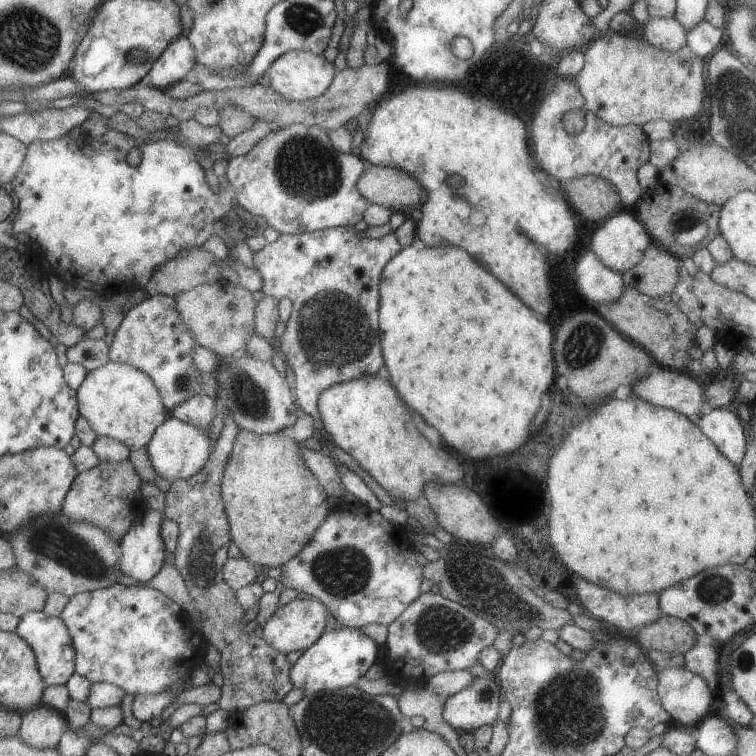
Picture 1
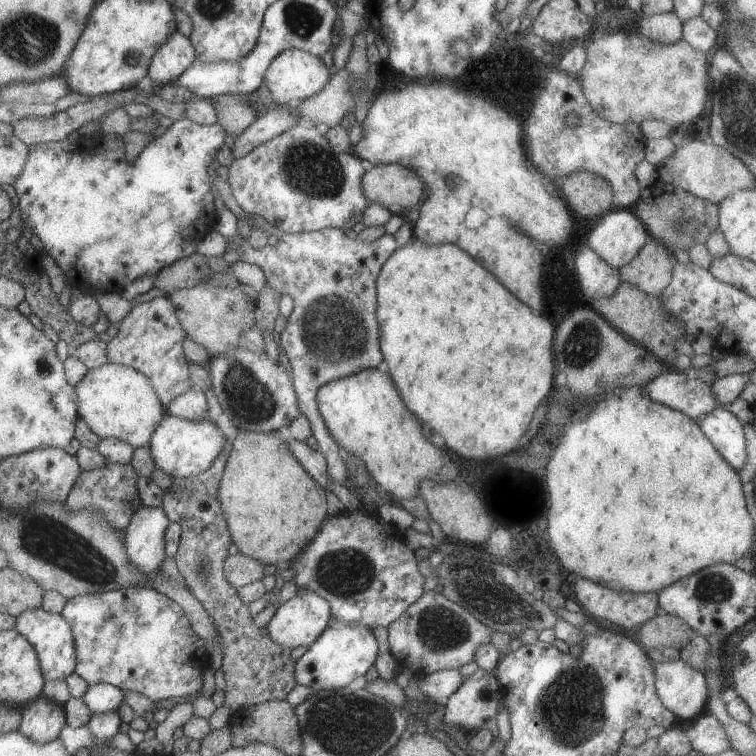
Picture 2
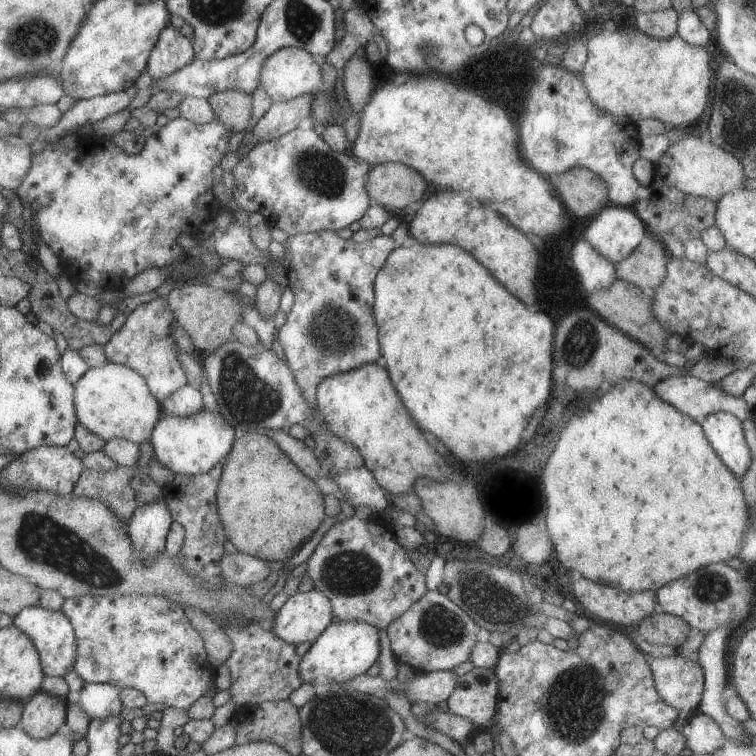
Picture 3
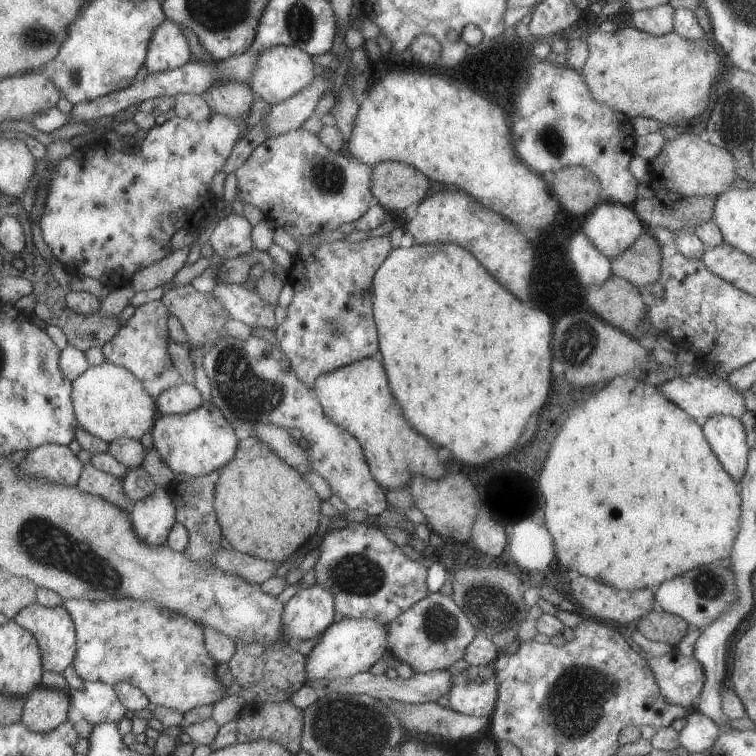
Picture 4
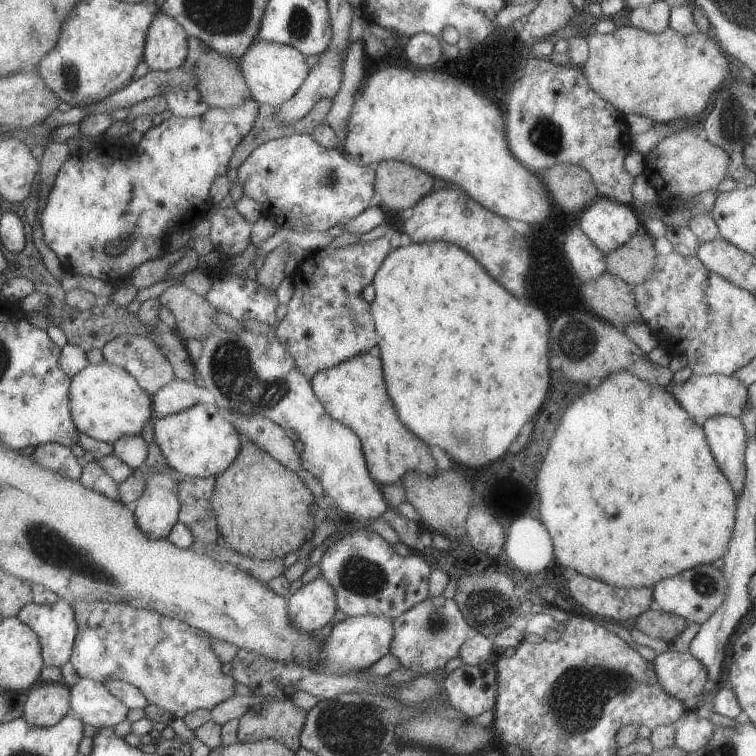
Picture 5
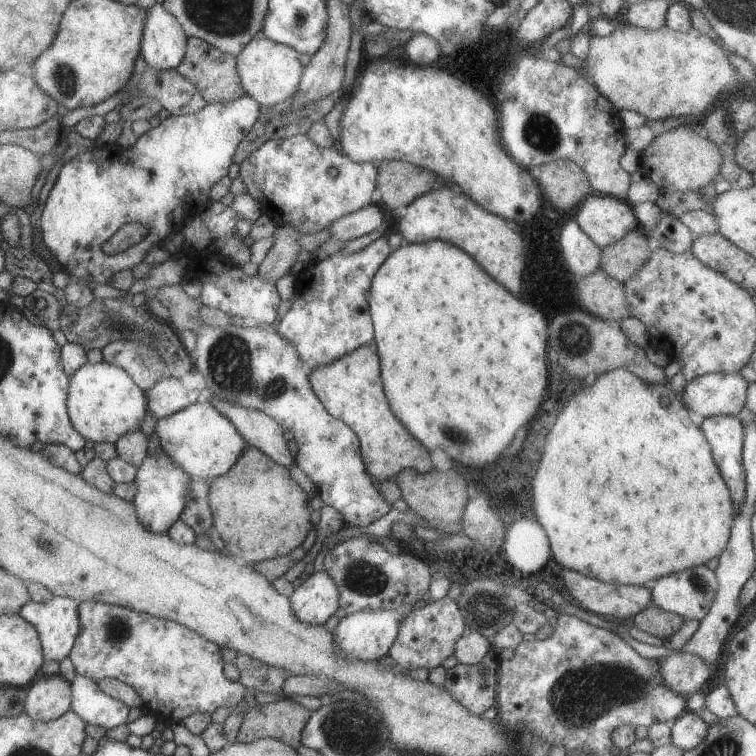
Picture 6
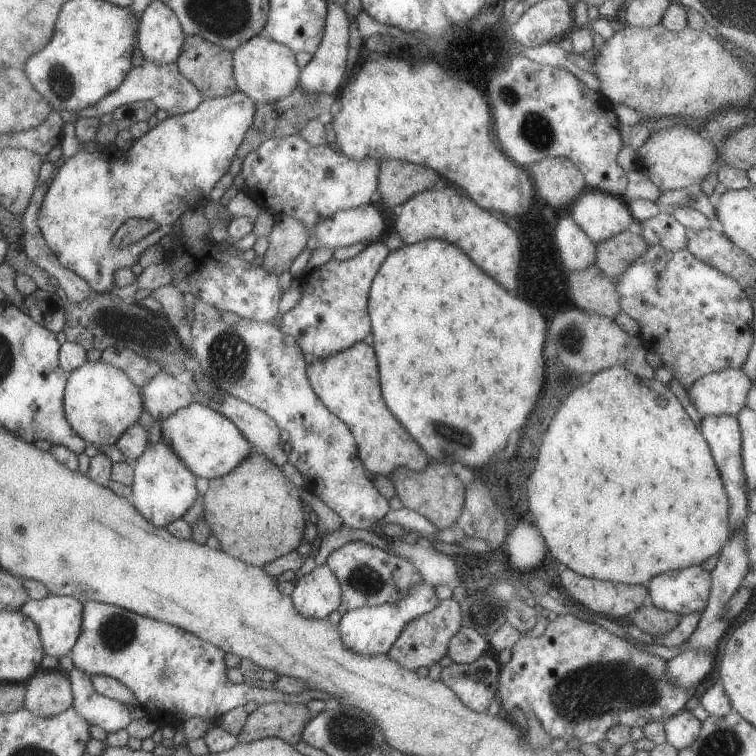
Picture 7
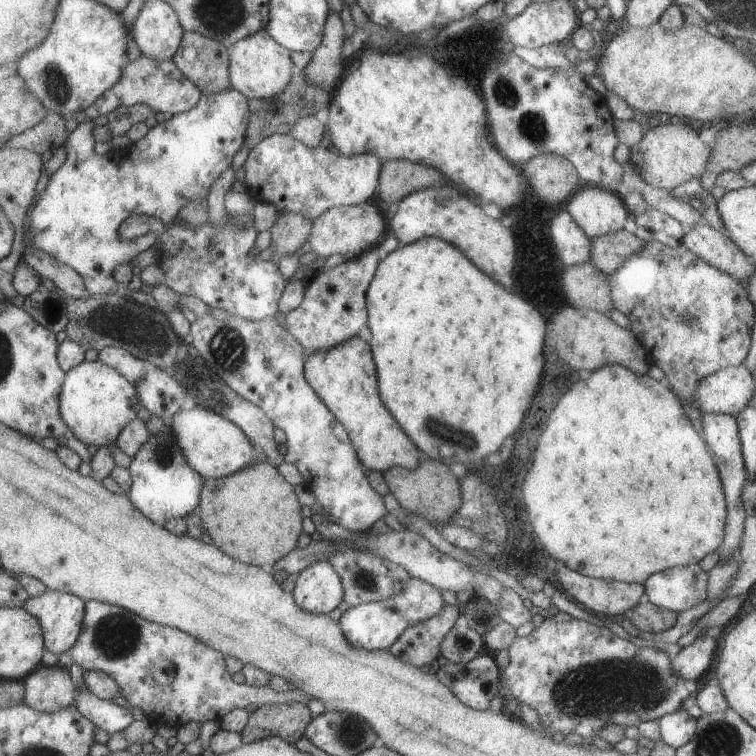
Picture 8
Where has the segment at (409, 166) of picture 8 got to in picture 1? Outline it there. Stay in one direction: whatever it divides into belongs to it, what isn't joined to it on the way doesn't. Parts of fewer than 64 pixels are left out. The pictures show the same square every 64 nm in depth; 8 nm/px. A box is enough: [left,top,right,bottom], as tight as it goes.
[356,163,420,209]

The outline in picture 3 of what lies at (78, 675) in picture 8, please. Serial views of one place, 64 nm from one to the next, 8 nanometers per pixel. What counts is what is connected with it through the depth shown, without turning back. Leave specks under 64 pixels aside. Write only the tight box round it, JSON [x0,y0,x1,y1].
[74,683,122,719]

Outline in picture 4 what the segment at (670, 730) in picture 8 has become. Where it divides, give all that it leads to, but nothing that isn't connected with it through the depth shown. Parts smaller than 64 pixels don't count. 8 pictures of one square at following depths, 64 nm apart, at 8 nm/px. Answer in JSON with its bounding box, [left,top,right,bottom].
[677,709,720,753]

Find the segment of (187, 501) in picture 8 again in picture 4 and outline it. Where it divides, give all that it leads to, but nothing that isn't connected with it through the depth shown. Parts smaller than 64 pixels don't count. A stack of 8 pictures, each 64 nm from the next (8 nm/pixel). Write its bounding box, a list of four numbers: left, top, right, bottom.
[129,486,176,547]

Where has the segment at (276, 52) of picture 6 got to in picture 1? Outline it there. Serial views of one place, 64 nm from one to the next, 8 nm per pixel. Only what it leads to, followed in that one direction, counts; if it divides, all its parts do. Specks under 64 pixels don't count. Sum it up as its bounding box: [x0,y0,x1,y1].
[266,50,336,101]

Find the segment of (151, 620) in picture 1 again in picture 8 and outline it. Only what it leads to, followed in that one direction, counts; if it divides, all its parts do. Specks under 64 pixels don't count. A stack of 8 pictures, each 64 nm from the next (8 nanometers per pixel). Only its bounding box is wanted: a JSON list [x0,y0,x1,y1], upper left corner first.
[69,601,311,729]

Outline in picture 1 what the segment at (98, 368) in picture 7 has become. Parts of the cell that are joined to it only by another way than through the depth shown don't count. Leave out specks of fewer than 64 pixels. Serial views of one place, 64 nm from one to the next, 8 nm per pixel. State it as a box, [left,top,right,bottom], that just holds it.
[76,361,169,452]

